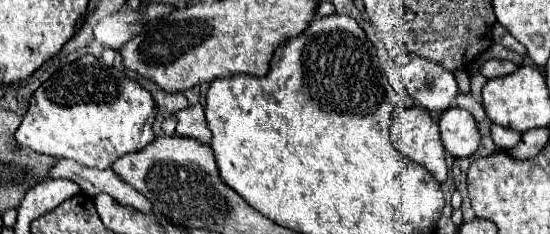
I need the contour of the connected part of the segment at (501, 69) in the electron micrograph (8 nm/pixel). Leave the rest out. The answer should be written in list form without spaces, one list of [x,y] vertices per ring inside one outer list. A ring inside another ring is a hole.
[[[489,59],[485,61],[481,67],[479,67],[479,73],[487,79],[495,79],[495,77],[503,77],[503,75],[509,75],[517,69],[515,63],[511,61],[505,61],[505,59]]]

